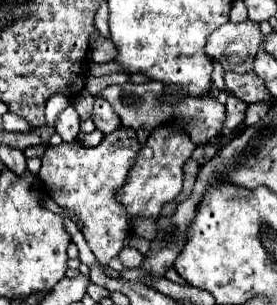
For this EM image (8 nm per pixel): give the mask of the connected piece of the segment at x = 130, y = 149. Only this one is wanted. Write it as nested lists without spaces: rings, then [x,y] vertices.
[[[116,129],[116,133],[104,135],[98,147],[84,147],[80,141],[60,143],[48,147],[42,155],[42,167],[38,177],[44,183],[46,193],[64,209],[76,213],[80,221],[82,235],[88,241],[88,247],[102,265],[108,265],[112,257],[122,249],[124,237],[128,237],[128,219],[124,209],[114,199],[114,191],[126,181],[128,169],[140,151],[134,129]]]

